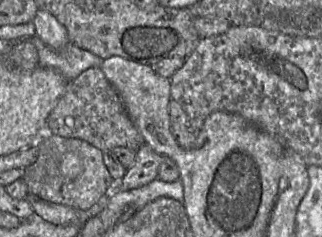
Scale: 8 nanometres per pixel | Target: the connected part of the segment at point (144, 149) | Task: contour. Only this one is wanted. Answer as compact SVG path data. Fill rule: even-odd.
M147 143L138 148L136 152L135 163L127 169L121 180L113 183L113 191L139 188L157 179L163 156L154 151Z

